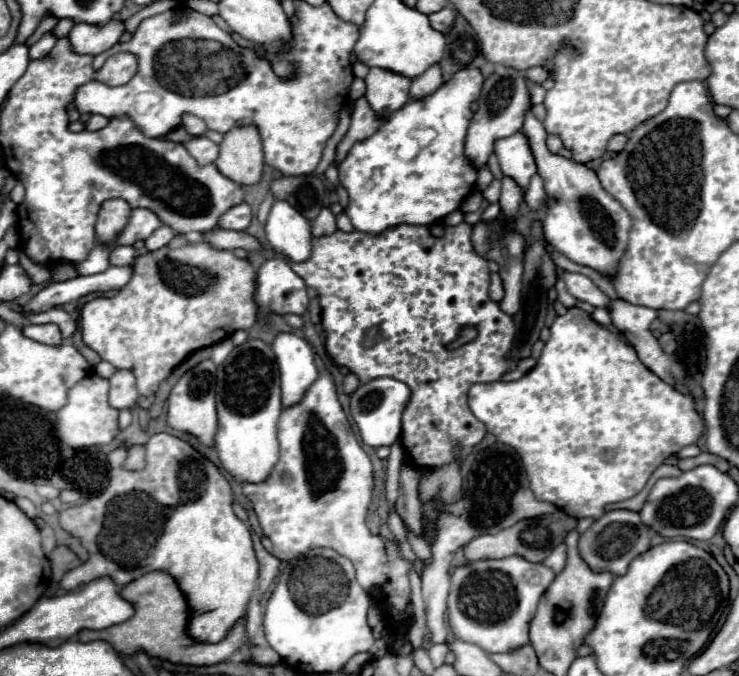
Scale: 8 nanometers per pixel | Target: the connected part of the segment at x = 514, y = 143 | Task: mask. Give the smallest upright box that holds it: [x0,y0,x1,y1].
[495,131,537,191]

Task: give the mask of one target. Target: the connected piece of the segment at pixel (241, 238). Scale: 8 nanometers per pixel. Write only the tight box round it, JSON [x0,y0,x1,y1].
[203,231,259,249]

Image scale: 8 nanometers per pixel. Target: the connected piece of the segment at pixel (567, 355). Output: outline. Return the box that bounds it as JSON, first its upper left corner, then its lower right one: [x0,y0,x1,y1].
[469,307,705,519]

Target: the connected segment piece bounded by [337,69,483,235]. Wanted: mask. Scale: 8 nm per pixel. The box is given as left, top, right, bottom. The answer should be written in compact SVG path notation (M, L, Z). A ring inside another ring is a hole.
M461 69L457 71L447 83L437 89L437 93L421 99L421 101L409 101L405 109L393 113L387 123L379 127L377 133L373 133L367 141L353 145L349 155L339 163L339 179L341 185L349 193L349 207L347 215L357 231L377 235L389 227L397 225L433 225L459 209L459 205L465 201L465 197L473 191L477 171L469 167L465 155L463 155L463 143L465 133L469 127L469 119L473 115L471 103L479 99L483 87L483 75L479 69ZM419 129L431 129L433 139L419 149Z

